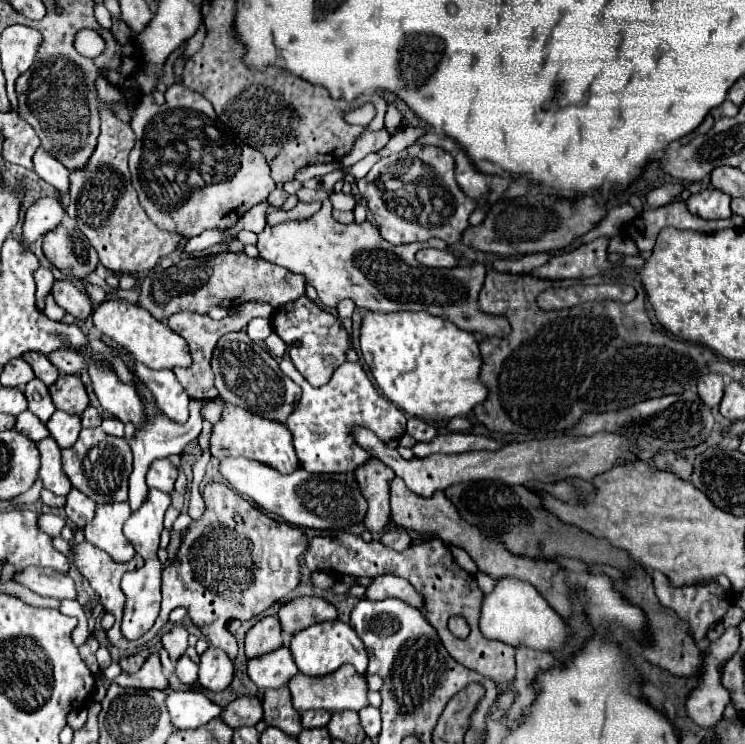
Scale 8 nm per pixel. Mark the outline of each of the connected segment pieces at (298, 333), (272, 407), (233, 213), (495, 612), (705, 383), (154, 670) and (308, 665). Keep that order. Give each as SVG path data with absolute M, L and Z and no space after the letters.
M306 296L298 298L296 302L286 304L284 310L274 312L272 326L278 336L288 345L288 354L296 370L312 386L324 386L332 378L334 370L346 362L346 350L350 342L348 342L348 334L344 326L340 324L336 316L318 308L318 304L308 300Z
M244 330L230 332L218 342L212 354L212 372L216 376L220 398L258 416L284 422L290 410L294 410L294 402L298 402L298 386L278 370L274 356L258 342L252 342Z
M180 82L166 90L166 102L160 106L152 102L150 94L142 94L130 126L136 134L136 144L128 156L132 186L138 192L140 206L160 230L176 232L184 240L190 240L204 230L222 232L232 228L244 212L264 202L270 194L270 168L264 156L246 144L232 140L232 134L220 132L210 102L206 102L202 94L186 90Z
M510 576L498 578L494 590L484 596L478 626L490 640L500 640L512 646L530 646L534 650L558 650L566 636L562 618L546 604L538 590L532 584Z
M702 374L702 378L698 380L698 394L702 398L702 402L710 408L718 406L722 402L722 394L724 394L724 380L722 374Z
M150 654L138 672L120 674L114 682L118 686L124 686L124 688L128 686L128 688L138 688L138 690L150 690L150 688L166 690L168 688L168 678L162 672L162 664L160 664L158 654Z
M334 620L334 622L318 622L312 624L292 636L290 650L294 654L296 666L306 676L324 676L334 670L338 670L342 664L352 664L358 674L366 674L368 656L364 650L364 642L358 638L354 628L346 622Z

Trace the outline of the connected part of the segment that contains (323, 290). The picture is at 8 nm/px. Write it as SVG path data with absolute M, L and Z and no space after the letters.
M328 202L304 222L266 226L264 232L258 234L260 256L294 274L302 274L306 284L316 288L318 298L326 308L336 308L338 302L350 298L358 308L374 312L424 310L432 316L446 318L468 332L506 336L506 318L482 314L478 310L478 292L486 276L486 266L474 264L470 268L426 268L414 258L414 254L424 246L432 248L436 246L436 240L396 246L386 242L378 234L378 228L370 222L338 224L332 218Z

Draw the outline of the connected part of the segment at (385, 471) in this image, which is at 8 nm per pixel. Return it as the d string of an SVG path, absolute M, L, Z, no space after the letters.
M374 458L368 464L356 468L354 478L358 482L362 496L368 502L364 526L372 534L380 534L390 520L390 502L388 500L390 500L390 482L392 482L390 478L394 478L394 472Z

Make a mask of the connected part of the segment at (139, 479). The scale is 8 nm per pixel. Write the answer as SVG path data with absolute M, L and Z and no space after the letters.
M140 386L140 396L142 400L146 402L146 414L150 414L150 426L146 430L136 430L134 434L134 440L130 442L130 448L132 448L132 454L134 454L134 470L130 474L130 496L128 496L128 504L132 510L138 510L142 506L142 502L146 500L148 496L148 486L146 486L146 472L152 464L152 460L156 458L166 458L166 456L172 456L172 454L182 454L184 446L192 440L198 438L200 430L202 430L202 406L204 402L198 402L198 400L192 400L192 406L190 406L190 418L186 424L178 424L178 422L172 422L168 420L162 412L156 410L156 406L152 404L152 398L150 398L150 392Z

